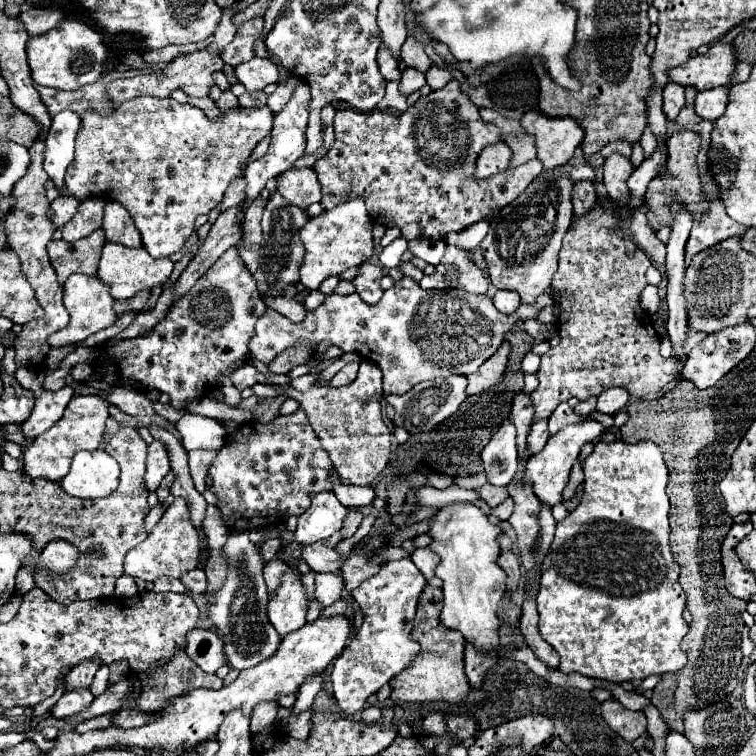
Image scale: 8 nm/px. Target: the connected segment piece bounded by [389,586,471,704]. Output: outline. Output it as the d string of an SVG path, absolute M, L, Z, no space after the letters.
M425 586L425 592L421 594L415 626L411 632L411 638L419 642L421 650L417 658L397 674L391 682L391 700L395 702L451 702L459 704L471 690L469 680L463 670L463 650L465 650L465 638L461 632L449 630L439 624L439 612L441 612L441 588Z

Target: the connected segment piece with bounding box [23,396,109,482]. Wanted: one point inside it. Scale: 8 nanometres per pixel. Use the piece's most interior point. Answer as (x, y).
(81, 427)

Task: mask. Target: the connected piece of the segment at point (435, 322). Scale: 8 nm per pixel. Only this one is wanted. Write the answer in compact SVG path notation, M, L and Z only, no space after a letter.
M401 278L393 288L385 290L381 300L373 306L361 300L361 296L349 294L349 296L339 296L331 294L325 298L325 302L307 312L307 318L301 324L289 322L285 316L275 312L273 308L267 308L267 312L257 320L255 326L255 336L251 340L251 356L263 364L269 364L277 354L285 352L289 346L295 346L297 342L305 340L311 352L317 352L319 344L323 340L331 340L333 346L341 348L343 354L347 352L357 352L363 360L375 362L383 370L383 390L389 394L405 394L411 390L411 386L419 384L421 380L433 380L439 376L449 376L449 374L471 374L475 372L503 342L505 332L509 332L517 322L521 320L536 318L538 313L551 306L559 300L557 292L553 288L547 288L547 292L538 298L534 305L521 305L514 314L501 314L493 302L487 296L479 294L467 294L463 290L423 290L415 280L411 278Z

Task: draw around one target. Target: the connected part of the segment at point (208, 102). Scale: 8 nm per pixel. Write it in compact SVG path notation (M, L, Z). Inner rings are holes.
M189 96L189 104L201 108L209 118L217 118L219 116L219 108L215 106L215 102L209 96L205 96L205 98L193 98L193 96Z

